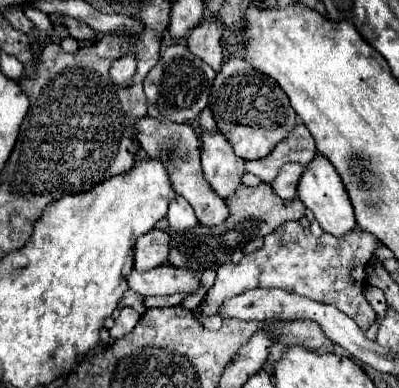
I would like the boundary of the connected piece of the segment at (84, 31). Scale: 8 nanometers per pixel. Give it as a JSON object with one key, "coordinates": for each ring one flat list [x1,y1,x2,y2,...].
{"coordinates":[[63,18,63,26,71,32,71,36,75,38,75,40,93,40,93,38,97,38,97,34,89,28,89,26,85,26,83,22,79,22,79,20,73,20,73,18]]}

